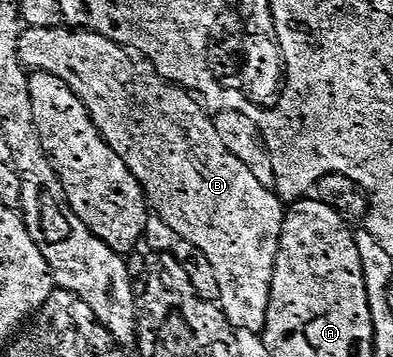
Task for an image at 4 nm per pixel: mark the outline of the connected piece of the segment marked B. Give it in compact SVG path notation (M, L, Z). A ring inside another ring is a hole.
M66 25L54 27L53 29L27 27L17 41L17 49L19 50L19 56L24 67L31 71L53 73L53 77L61 77L61 81L65 81L65 85L69 85L69 89L73 89L73 93L77 93L77 97L85 105L85 109L89 113L93 125L97 125L101 137L110 145L113 153L117 153L117 157L121 157L121 161L125 161L129 173L133 173L133 177L137 177L137 181L141 185L144 195L147 197L150 210L164 219L166 225L169 225L173 229L176 237L184 239L187 242L192 242L193 245L201 249L202 253L205 253L206 257L209 257L210 264L213 265L214 272L217 275L217 282L220 286L218 304L222 307L224 313L227 314L227 320L231 322L232 327L236 331L262 333L265 329L267 310L269 309L269 301L271 300L273 269L277 265L277 253L279 252L279 242L281 241L285 203L284 200L275 194L272 188L261 185L261 181L257 181L257 177L253 177L253 172L243 162L237 161L237 157L233 157L233 153L229 153L229 149L225 149L225 144L221 142L221 137L215 128L214 118L208 114L202 102L192 92L183 90L183 88L175 83L168 83L159 74L159 70L152 65L150 59L122 47L119 43L113 42L109 37L99 34L94 29L72 29Z

